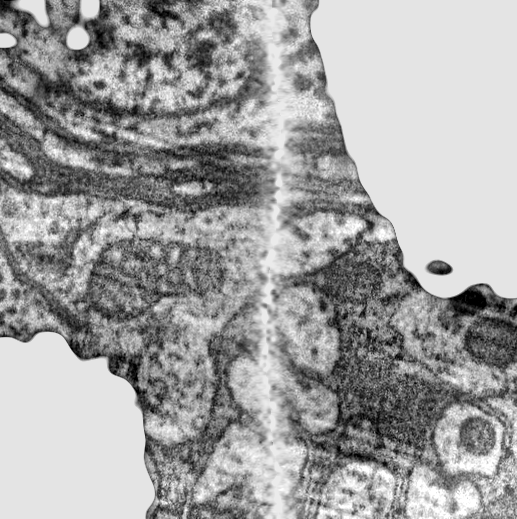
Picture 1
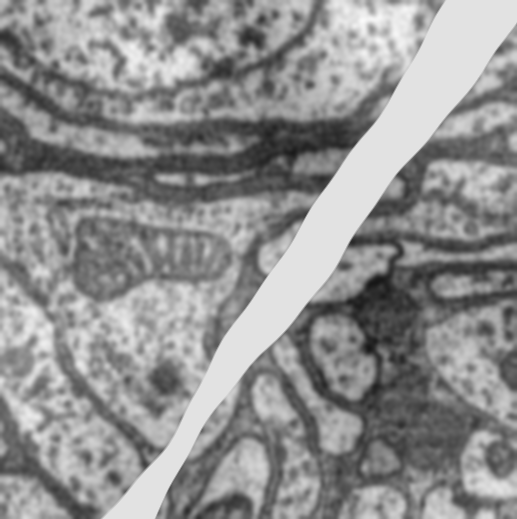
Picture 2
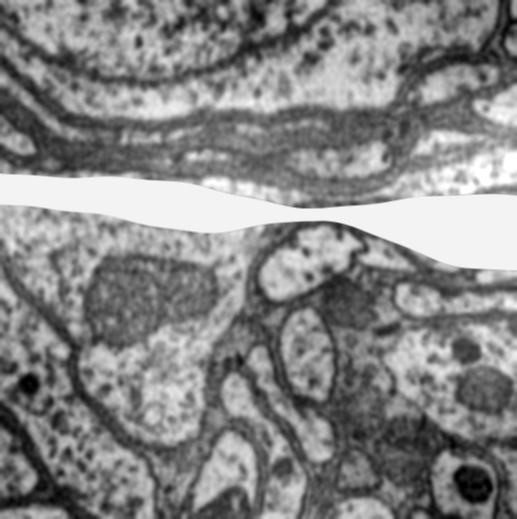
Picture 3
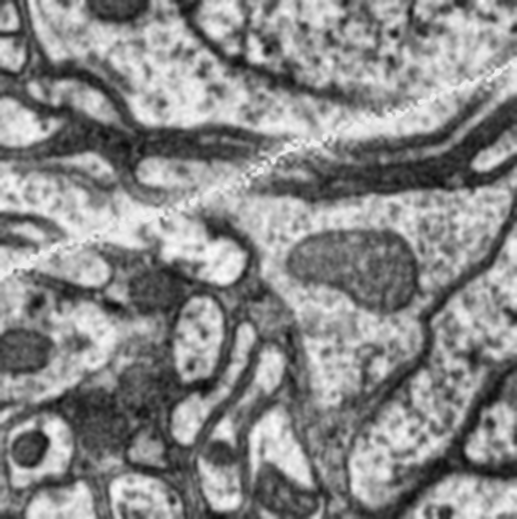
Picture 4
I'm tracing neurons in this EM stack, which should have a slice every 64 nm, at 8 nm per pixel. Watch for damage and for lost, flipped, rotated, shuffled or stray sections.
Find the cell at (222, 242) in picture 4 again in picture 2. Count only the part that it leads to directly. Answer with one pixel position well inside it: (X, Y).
(342, 275)

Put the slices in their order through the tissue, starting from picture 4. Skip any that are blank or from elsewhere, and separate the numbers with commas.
4, 3, 1, 2

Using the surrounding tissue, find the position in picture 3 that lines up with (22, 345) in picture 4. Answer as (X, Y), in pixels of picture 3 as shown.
(479, 383)

